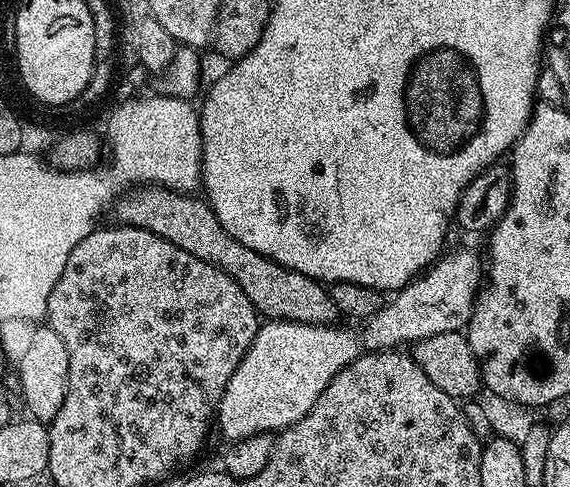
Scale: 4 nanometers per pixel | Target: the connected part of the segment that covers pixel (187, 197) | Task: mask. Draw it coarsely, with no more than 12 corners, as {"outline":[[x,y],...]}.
{"outline":[[156,184],[113,205],[217,266],[260,317],[336,319],[320,281],[249,250],[206,199]]}

